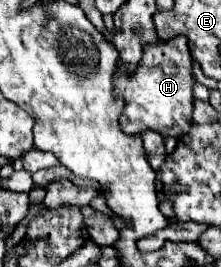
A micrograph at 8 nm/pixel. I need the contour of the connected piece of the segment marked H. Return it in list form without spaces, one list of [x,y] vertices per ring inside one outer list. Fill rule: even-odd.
[[[184,36],[144,46],[143,56],[132,76],[128,76],[124,68],[116,68],[114,72],[114,92],[116,98],[124,102],[124,110],[118,118],[122,132],[140,134],[140,130],[154,130],[164,138],[184,134],[192,122],[192,84],[192,56]]]

